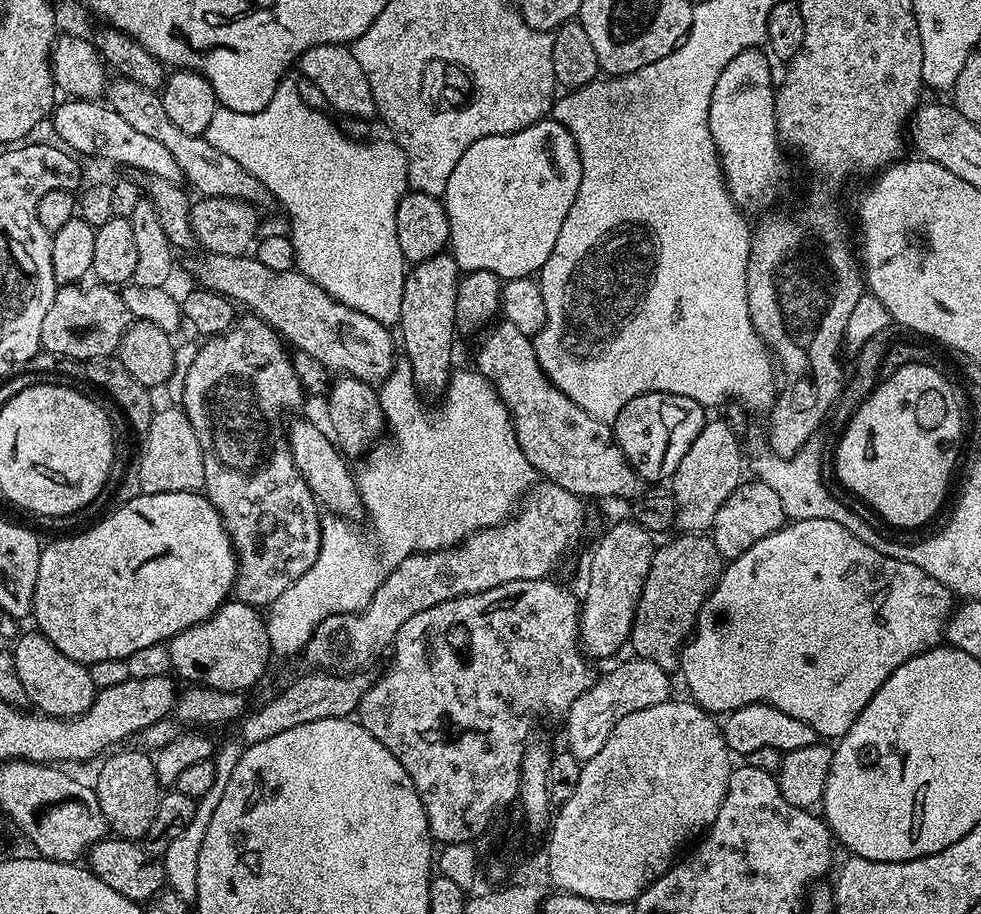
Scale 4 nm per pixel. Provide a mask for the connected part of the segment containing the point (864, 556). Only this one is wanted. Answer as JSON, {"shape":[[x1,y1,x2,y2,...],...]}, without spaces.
{"shape":[[810,518,809,520,794,520,785,523,774,534,762,538,762,542,754,542,746,554,736,560,727,561,720,581,713,588,712,593,700,611,700,619,678,657,678,672,684,675,684,684,688,687,687,695,694,698,705,712,713,714,727,714,738,710,742,706,751,704,769,704,782,714,790,714,790,718,798,718,806,726,816,731,817,737,839,738,854,726,854,718,866,710,866,702,878,694,882,682,902,666,910,658,922,654,926,650,937,647,944,640,944,627,948,625,948,617,954,607,954,593,942,586,942,582,934,582,926,570,918,570,905,560,890,558,886,554,878,554,874,546,866,546,862,538,854,538,850,530,838,526,838,522,830,522,826,518]]}

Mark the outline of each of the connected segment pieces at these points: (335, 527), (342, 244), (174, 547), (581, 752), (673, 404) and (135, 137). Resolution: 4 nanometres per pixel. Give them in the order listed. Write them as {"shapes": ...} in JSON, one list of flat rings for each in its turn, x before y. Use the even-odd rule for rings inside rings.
{"shapes":[[[407,362,397,363,392,373,379,385,378,391,390,436,392,432,392,441,389,444,377,443,359,461,360,469,357,467,354,472,360,502,366,516,368,512,368,520,372,523,372,540,377,545,371,544,352,525,355,523,345,517,335,514,323,517,320,549,314,566,310,566,310,570,306,570,298,582,282,590,276,601,266,608,270,646,277,657,299,657,314,630,326,617,341,616,344,612,363,612,384,577,407,556,416,552,436,552,439,548,455,548,473,532,504,523,517,511,522,498,527,497,537,483,538,473,532,469,530,462,526,462,526,454,522,454,518,446,508,407,500,400,496,387,479,372,453,371,440,412,424,412,421,393]],[[285,78,280,81,280,85,274,90,274,98,270,98,267,106,254,114,242,114,223,106,217,107,214,118,210,118,210,126,204,131,203,137,210,142,210,146,218,146,218,150,222,150,222,154,227,154,230,158,234,158,234,162,238,162,238,166,242,166,242,170,254,174,254,178,258,178,258,182,265,184,269,193,275,199,276,196,280,199,281,204,288,211,289,218,292,219,290,239,296,251,296,268,302,275,310,278,318,286,322,286,322,290,326,290,326,294,330,294,338,302,342,302,346,306,350,306,354,310,358,310,383,324,389,326,399,325,400,315,402,314,402,290,404,289,404,277,406,275,406,261,402,250,398,246,396,211,398,210,398,202,405,192,409,191,408,156,398,147,396,141,391,138,372,140,369,144,360,144,364,142,353,138,343,127,340,129,326,115,328,114,323,111,316,111,306,105,305,102,302,102,302,97,296,89,296,80]],[[200,492,136,494,133,500,128,500,121,508,114,509,105,520,98,521,93,528,88,528,77,536,68,536,65,540,56,540,53,544,45,543,41,547,31,619,36,620,35,627,38,631,50,638,50,642,54,642,54,646,58,646,58,650,62,650,66,658,74,658,74,662,87,666,94,662,107,662,110,658,127,661,128,656,134,654,134,650,163,644,182,630,213,616,221,604,233,595,236,587,236,565,236,550,232,546,232,537,228,535,228,527,224,524,220,511,209,502,207,495]],[[631,659,622,661,613,672,608,672,605,676,603,673,590,686,590,690,579,696,567,710,563,721,564,736,568,739,566,748,582,762,594,758,594,754,598,754,598,750,606,746,610,730,614,730,616,723,626,718,626,714,634,714,634,710,646,710,646,706,658,706,673,695,669,669,649,660]],[[638,394,638,398,630,398,630,402,622,406,618,418,614,421,616,441,622,454,628,459,628,465,649,485,656,484,659,480,668,482,678,470,678,462,686,458,690,442,694,442,694,438,698,438,698,434,703,430,706,423,704,412,705,405,682,394]],[[64,99,57,103,50,117,50,125,56,131,55,139,65,149,81,157,92,156,97,152,104,160,125,164,128,170,153,172,158,174,158,178,166,178,175,184,181,183,182,175,174,154,170,154,170,150,166,150,166,146,162,146,158,138,149,138,147,134,134,130,134,126,130,126,130,122,122,118,122,114,118,114,99,99]]]}

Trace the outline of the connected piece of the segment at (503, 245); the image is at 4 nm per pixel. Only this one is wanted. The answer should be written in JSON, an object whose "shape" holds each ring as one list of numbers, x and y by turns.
{"shape":[[545,118,517,132,494,134,490,138,478,138,478,142,474,142,474,146,469,146,466,154,458,158,458,166,454,166,442,197,446,218,450,222,450,234,448,235,450,255,455,258,461,273,489,271,490,274,498,276,504,282,517,280,523,276,535,277,540,267,546,262,546,258,550,258,550,250,554,250,554,242,558,242,558,234,562,234,562,222,566,222,566,214,570,214,570,206,574,206,574,198,578,194,578,186,581,182,580,155,576,149,576,143,568,127,558,120]]}

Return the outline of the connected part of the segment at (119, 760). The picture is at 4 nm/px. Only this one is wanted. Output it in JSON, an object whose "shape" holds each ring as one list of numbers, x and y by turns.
{"shape":[[124,750,113,751,107,757,109,760,101,766,100,773,94,779,96,797,98,806,102,806,102,814,106,814,109,829,121,840,140,842,150,830,154,814,158,814,162,785,156,773,156,761,147,751,120,751]]}

